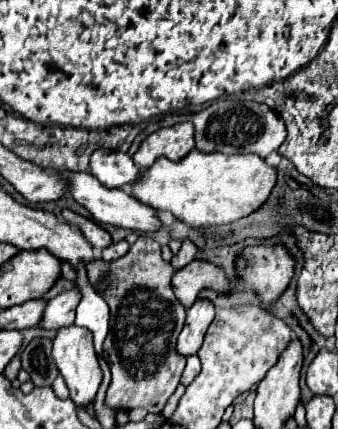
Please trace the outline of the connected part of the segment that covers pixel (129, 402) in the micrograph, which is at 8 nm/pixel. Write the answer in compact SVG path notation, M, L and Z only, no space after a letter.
M139 235L125 257L113 263L99 259L87 267L93 285L105 273L109 287L103 297L111 309L111 325L103 349L113 377L105 403L111 409L143 407L149 413L161 413L167 399L175 393L185 367L185 357L175 351L177 337L185 325L185 307L171 289L173 267L161 259L161 245L155 239Z

